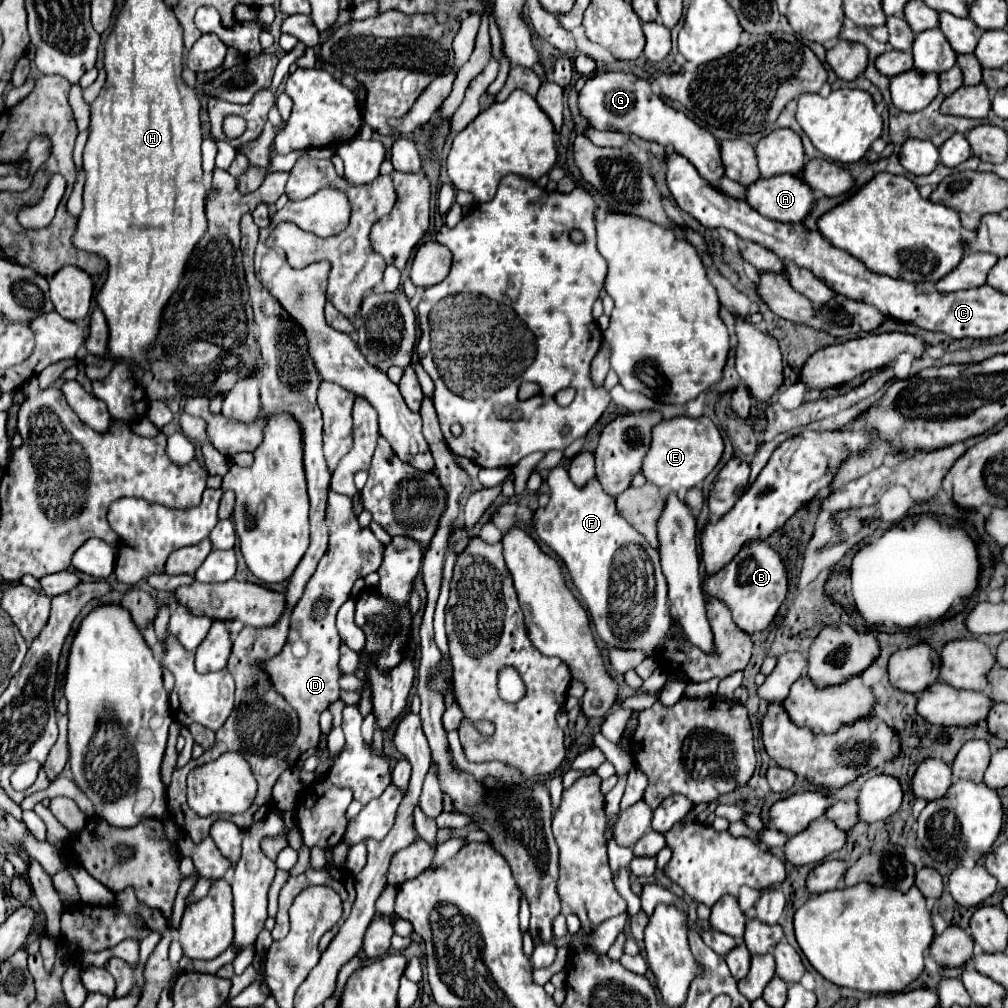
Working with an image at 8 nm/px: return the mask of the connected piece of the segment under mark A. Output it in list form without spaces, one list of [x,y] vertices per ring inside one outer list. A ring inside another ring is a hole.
[[[794,175],[758,179],[758,183],[746,187],[746,201],[760,215],[782,223],[802,223],[816,207],[814,191]]]

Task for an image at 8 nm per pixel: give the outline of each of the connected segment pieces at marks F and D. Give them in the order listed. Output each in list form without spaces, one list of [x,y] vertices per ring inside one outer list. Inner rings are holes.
[[[554,467],[548,477],[550,503],[538,509],[534,515],[534,529],[538,537],[564,561],[572,585],[578,589],[582,601],[586,603],[598,637],[616,649],[638,649],[646,657],[654,657],[656,649],[670,635],[672,619],[668,613],[668,587],[664,573],[660,569],[658,551],[652,549],[646,539],[632,527],[624,517],[618,515],[614,497],[604,493],[600,483],[592,479],[586,487],[576,487],[564,467]]]
[[[328,491],[328,509],[326,509],[326,525],[330,533],[328,549],[324,557],[320,559],[314,575],[310,577],[306,591],[298,605],[292,611],[290,621],[290,635],[284,645],[284,649],[264,661],[260,667],[268,675],[272,687],[276,693],[280,693],[288,705],[298,713],[298,735],[288,751],[288,761],[296,767],[302,767],[302,763],[316,753],[318,739],[320,739],[320,725],[318,717],[324,709],[328,709],[330,703],[338,699],[338,657],[340,657],[340,635],[336,629],[336,613],[338,609],[350,599],[352,585],[358,577],[364,577],[372,571],[378,571],[384,555],[384,545],[372,535],[368,527],[360,527],[356,515],[354,515],[354,503],[346,495],[340,495],[336,491]],[[300,641],[308,647],[306,655],[292,655],[292,645]]]

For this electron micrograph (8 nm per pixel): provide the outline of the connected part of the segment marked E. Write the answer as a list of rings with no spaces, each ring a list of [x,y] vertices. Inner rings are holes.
[[[674,417],[670,421],[662,421],[652,429],[652,447],[644,457],[642,473],[644,477],[670,491],[692,489],[698,487],[718,465],[724,453],[724,441],[716,425],[708,417],[690,419],[690,417]]]

